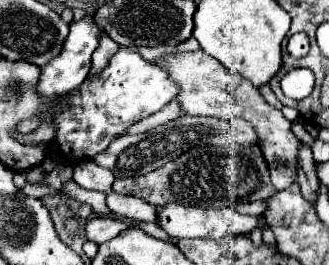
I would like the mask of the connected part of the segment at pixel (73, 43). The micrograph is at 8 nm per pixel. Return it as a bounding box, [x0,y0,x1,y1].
[37,16,103,98]

